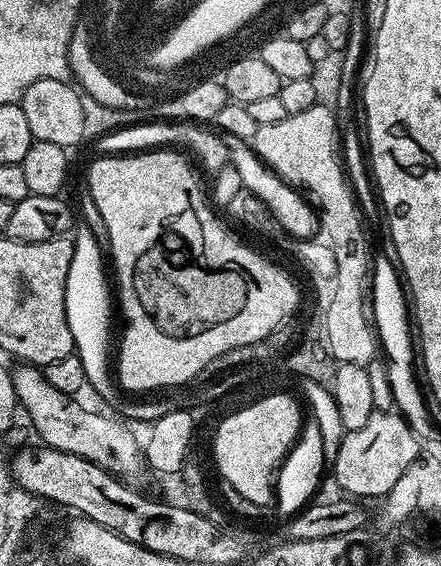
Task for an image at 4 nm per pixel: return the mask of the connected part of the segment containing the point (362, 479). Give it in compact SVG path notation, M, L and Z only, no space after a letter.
M375 410L369 417L369 421L361 425L361 429L353 429L342 437L344 439L340 441L339 448L335 451L335 479L343 490L340 492L351 497L364 497L363 495L386 497L393 489L393 485L401 481L401 473L405 473L405 469L409 469L409 465L413 465L413 461L421 455L420 436L416 435L403 416L394 410Z

